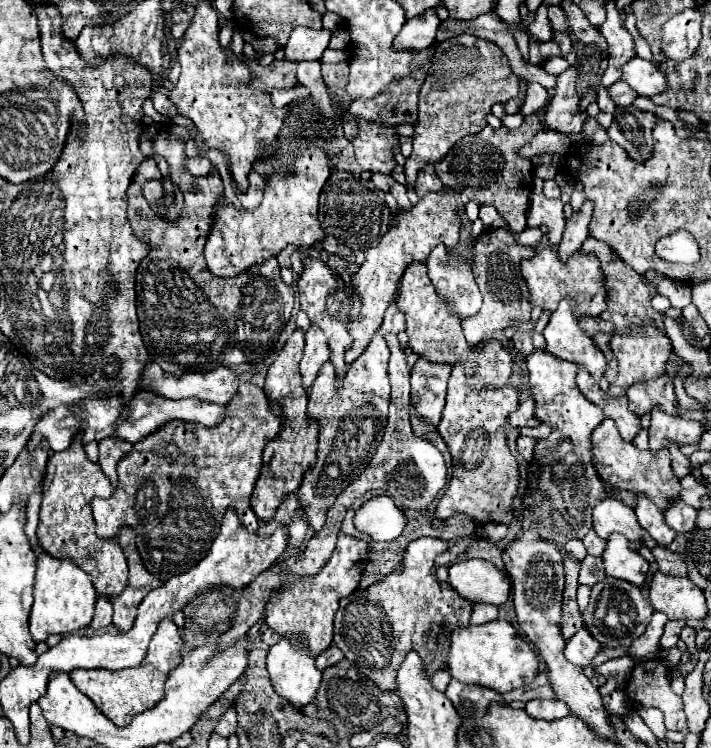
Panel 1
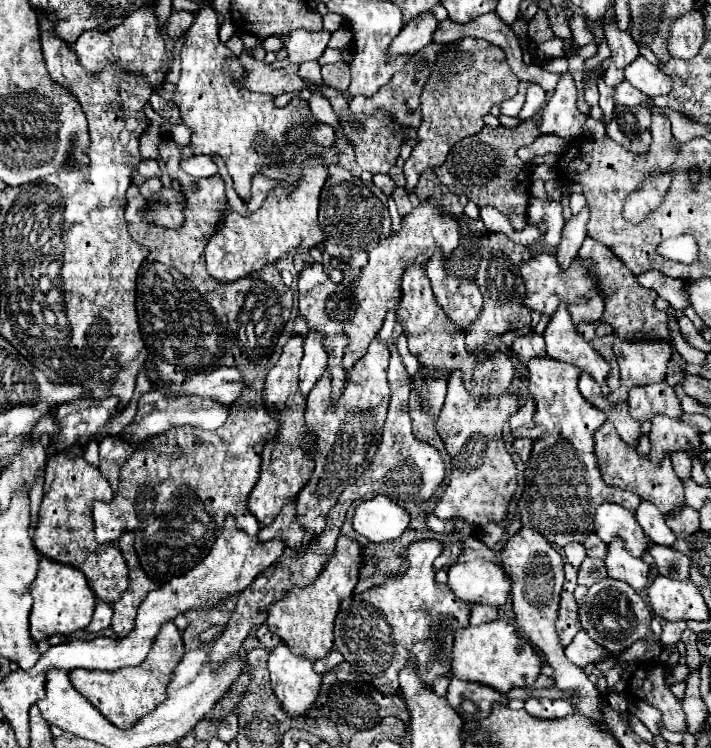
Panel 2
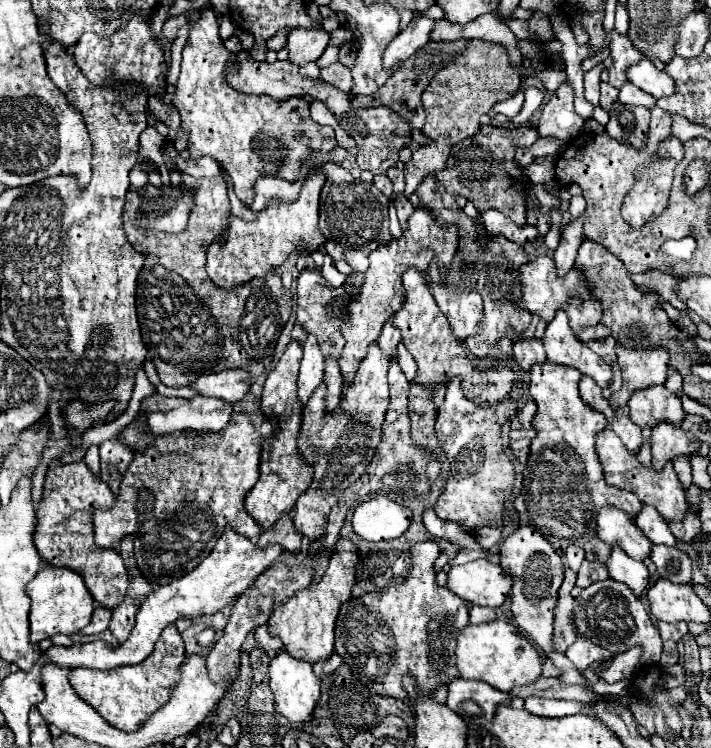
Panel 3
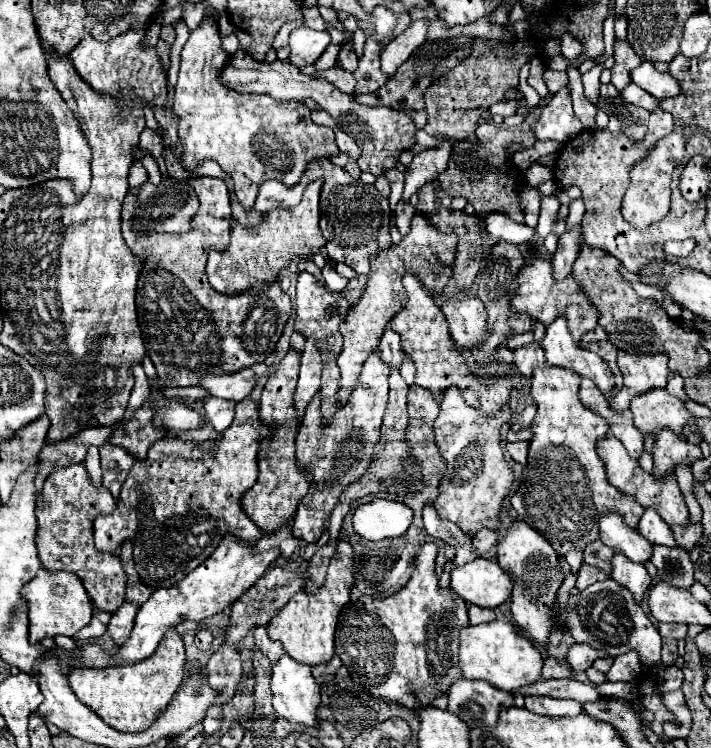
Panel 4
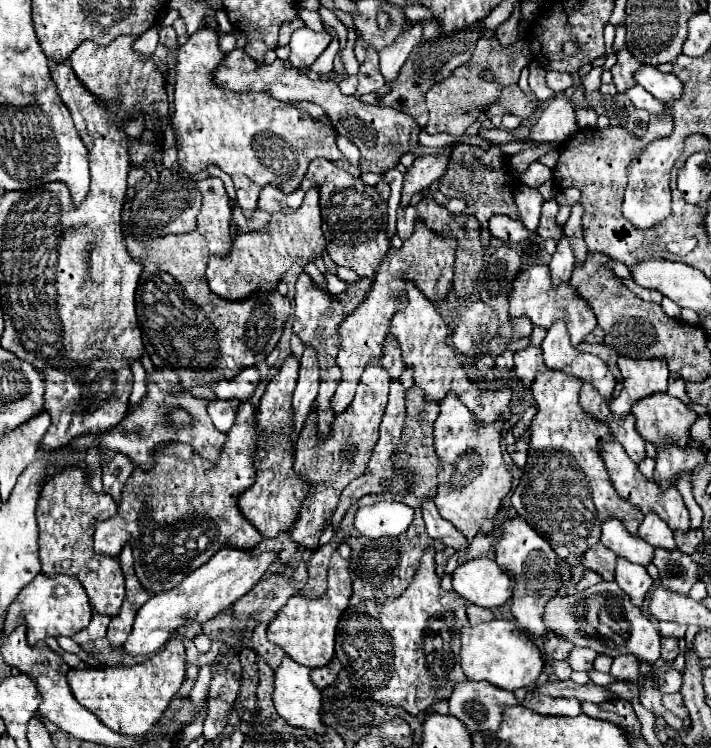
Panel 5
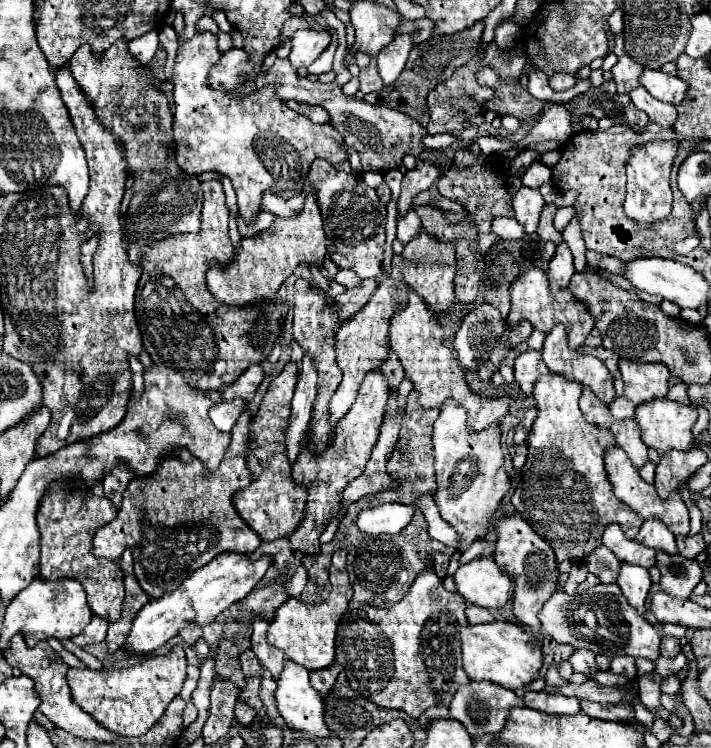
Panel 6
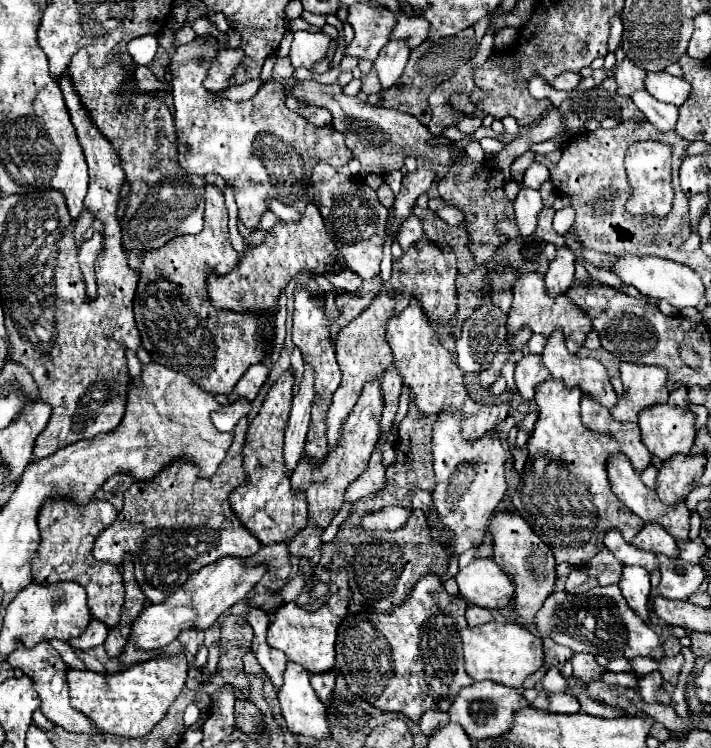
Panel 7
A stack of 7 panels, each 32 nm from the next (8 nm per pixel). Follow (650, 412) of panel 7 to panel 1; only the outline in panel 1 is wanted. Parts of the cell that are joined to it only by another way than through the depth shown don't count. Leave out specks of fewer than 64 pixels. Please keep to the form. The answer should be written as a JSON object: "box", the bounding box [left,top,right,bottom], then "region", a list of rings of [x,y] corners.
{"box":[626,372,678,416],"region":[[[668,372],[664,376],[658,376],[656,380],[632,384],[626,396],[628,396],[630,410],[636,412],[636,416],[642,416],[646,410],[652,410],[654,406],[660,406],[668,414],[678,414],[674,410],[676,394],[674,394],[674,386]]]}

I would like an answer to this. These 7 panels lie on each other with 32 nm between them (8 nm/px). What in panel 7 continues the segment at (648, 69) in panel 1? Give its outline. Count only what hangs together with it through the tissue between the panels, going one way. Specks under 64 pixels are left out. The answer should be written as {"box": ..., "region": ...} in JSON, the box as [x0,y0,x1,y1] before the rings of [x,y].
{"box":[644,72,690,106],"region":[[[646,72],[644,86],[656,100],[676,106],[682,106],[690,94],[690,84],[684,78],[670,76],[666,72]]]}

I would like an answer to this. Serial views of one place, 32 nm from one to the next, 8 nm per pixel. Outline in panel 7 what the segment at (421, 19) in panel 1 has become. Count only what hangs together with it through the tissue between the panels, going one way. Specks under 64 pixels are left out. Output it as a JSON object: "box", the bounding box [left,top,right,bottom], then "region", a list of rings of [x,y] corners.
{"box":[374,40,410,88],"region":[[[390,40],[382,50],[380,56],[374,60],[374,68],[378,72],[378,78],[382,82],[382,88],[390,88],[400,78],[406,60],[408,60],[410,48],[406,40]]]}

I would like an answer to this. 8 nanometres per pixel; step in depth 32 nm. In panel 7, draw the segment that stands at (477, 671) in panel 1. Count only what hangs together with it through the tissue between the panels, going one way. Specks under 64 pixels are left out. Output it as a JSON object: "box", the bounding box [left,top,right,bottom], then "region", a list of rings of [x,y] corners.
{"box":[462,624,544,688],"region":[[[482,624],[476,628],[464,628],[462,632],[462,648],[464,648],[464,666],[466,674],[472,680],[492,680],[496,684],[504,684],[510,688],[522,688],[524,680],[542,668],[544,652],[542,638],[534,636],[530,630],[518,624]]]}

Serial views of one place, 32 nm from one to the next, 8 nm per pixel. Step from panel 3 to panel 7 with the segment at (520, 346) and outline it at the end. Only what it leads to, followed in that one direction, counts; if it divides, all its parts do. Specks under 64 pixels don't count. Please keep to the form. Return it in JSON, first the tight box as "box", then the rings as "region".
{"box":[514,354,550,400],"region":[[[526,354],[516,362],[516,374],[514,374],[516,388],[526,400],[534,398],[536,386],[544,382],[546,376],[550,376],[550,372],[544,368],[540,354]]]}

